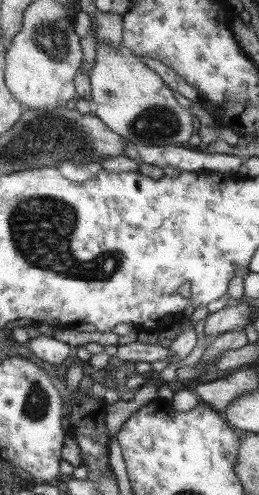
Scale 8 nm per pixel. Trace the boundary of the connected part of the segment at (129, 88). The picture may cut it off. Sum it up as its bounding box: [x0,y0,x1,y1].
[88,41,192,147]

